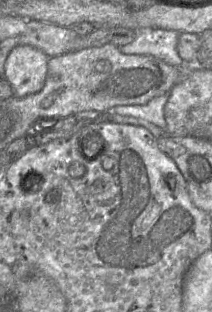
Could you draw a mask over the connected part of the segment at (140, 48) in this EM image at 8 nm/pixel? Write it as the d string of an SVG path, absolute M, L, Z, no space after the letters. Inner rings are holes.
M138 28L135 39L118 47L126 55L149 55L171 66L181 66L183 60L177 52L180 32L159 28Z

